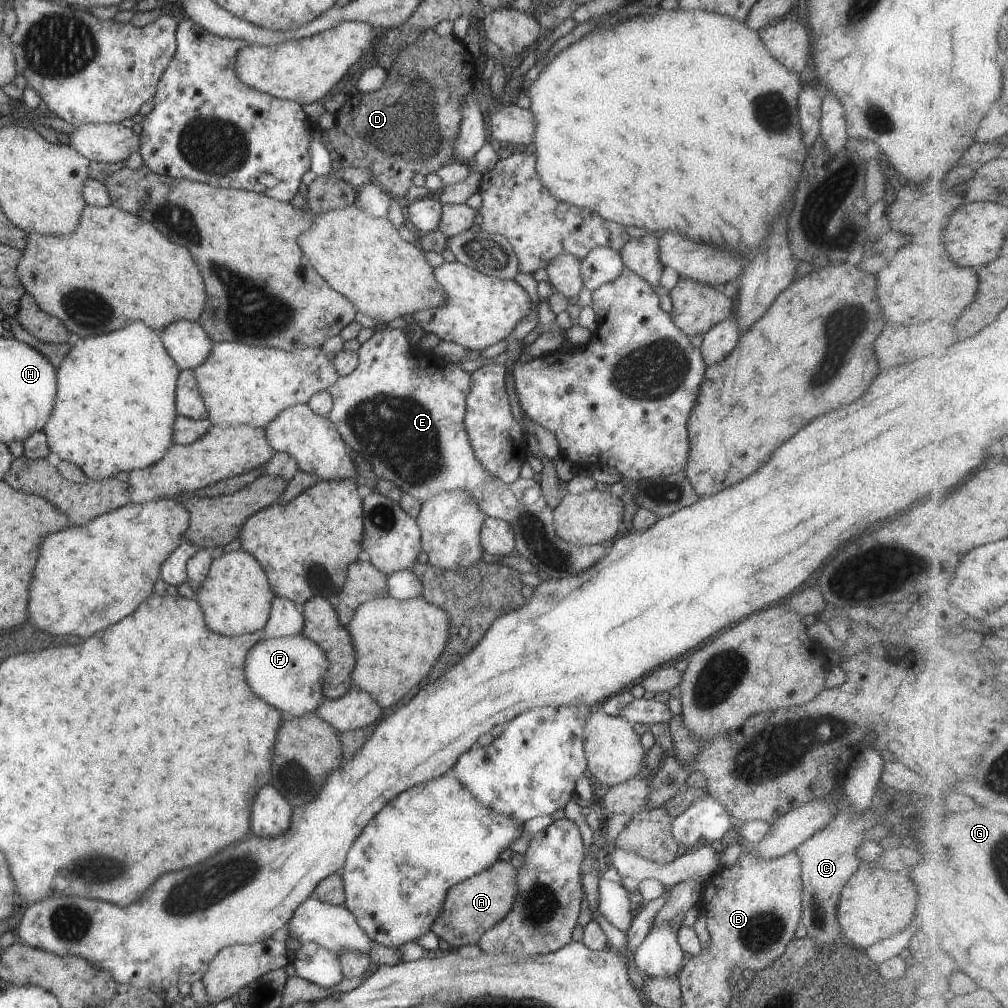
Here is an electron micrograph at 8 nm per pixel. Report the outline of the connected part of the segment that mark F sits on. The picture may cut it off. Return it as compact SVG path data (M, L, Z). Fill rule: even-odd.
M301 633L274 639L261 638L247 651L244 660L244 677L251 692L291 717L315 712L324 698L321 684L327 670L325 652Z

